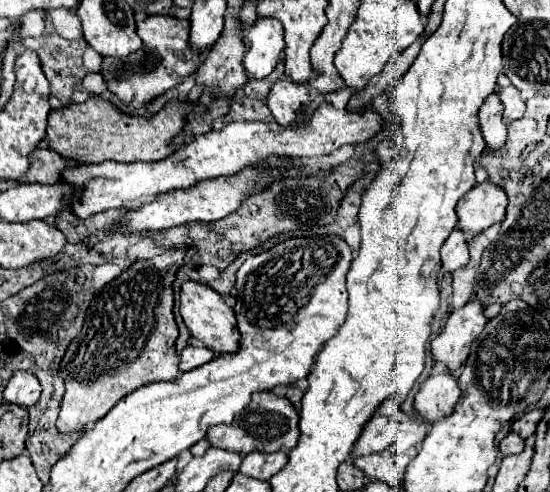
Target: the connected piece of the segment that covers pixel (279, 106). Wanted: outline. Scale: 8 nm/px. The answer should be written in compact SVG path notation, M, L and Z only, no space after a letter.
M278 79L268 93L266 105L272 111L274 119L280 121L280 125L292 125L292 121L296 121L296 117L300 115L300 109L304 109L308 101L310 101L310 95L306 85L296 85L292 81Z

